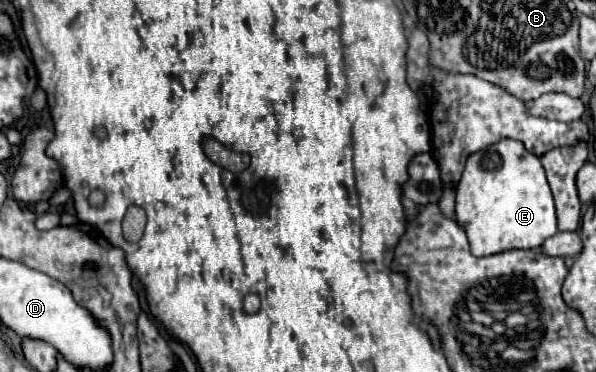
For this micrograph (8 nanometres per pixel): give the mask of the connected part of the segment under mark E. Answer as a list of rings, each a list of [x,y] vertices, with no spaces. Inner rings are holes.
[[[501,139],[491,147],[469,155],[461,181],[457,185],[455,217],[463,231],[467,233],[469,247],[475,257],[493,255],[507,249],[537,249],[545,239],[557,233],[553,195],[545,179],[543,165],[537,155],[527,151],[525,145],[515,139]]]

